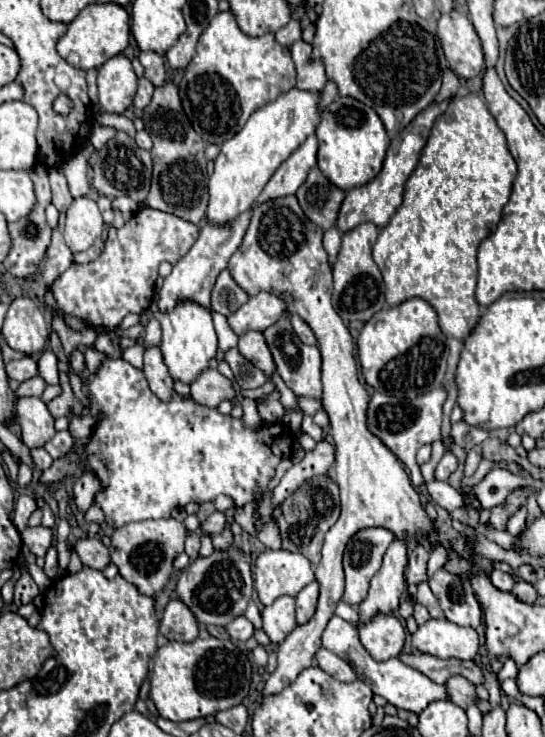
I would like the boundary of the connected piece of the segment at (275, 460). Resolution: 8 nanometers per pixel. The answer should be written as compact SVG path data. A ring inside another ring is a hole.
M104 359L98 373L94 373L86 383L86 397L88 405L80 415L94 415L98 423L84 445L86 457L82 465L100 481L100 491L94 495L94 505L104 511L108 527L120 529L132 521L170 517L172 509L176 507L184 507L186 503L214 501L218 495L228 495L236 507L242 507L254 501L256 491L266 493L276 465L292 455L294 437L290 435L288 427L284 427L282 449L278 445L280 431L276 431L280 425L248 429L242 419L222 415L218 409L200 405L192 397L182 397L178 393L174 393L170 401L162 401L150 391L144 373L124 359Z

